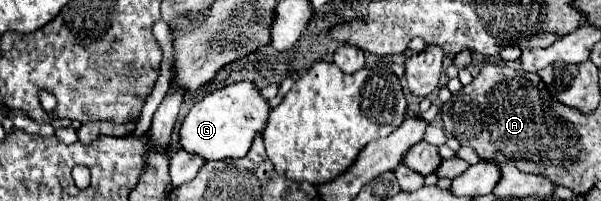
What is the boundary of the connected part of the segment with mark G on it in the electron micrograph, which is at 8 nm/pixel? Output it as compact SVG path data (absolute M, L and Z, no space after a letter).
M241 81L241 83L225 85L191 107L179 131L181 147L189 153L197 153L205 157L207 161L245 157L253 143L253 137L257 133L263 133L265 123L269 119L269 111L271 111L269 99L261 95L255 83Z

